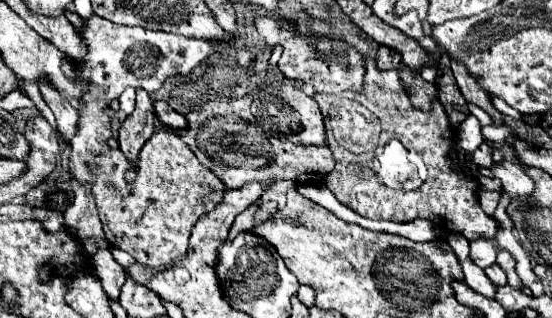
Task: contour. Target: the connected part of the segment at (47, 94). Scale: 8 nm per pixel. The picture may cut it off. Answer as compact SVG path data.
M43 82L43 86L39 86L39 92L41 92L45 104L53 110L57 124L59 124L59 132L67 140L71 140L71 136L77 130L77 120L79 120L75 106L63 94L59 94L59 90L55 90L53 86L47 86L47 82Z

